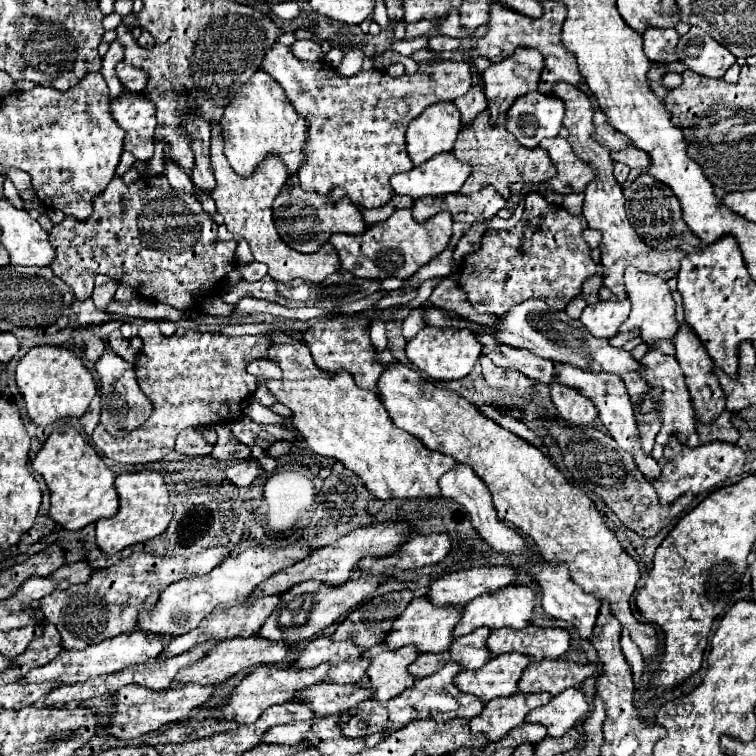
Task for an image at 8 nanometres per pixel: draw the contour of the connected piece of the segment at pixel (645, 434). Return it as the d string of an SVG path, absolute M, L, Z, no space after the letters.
M656 420L654 424L648 424L648 426L642 426L638 422L638 428L640 428L640 438L642 438L642 448L644 448L644 452L650 454L652 446L654 446L654 438L656 438L656 434L660 430L660 420Z

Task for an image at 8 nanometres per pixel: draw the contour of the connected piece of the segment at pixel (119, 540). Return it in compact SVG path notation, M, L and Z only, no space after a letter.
M156 470L142 472L122 472L116 476L116 492L120 496L120 508L112 518L100 518L96 522L96 542L102 552L116 554L134 542L144 542L160 536L172 520L172 502L164 478Z

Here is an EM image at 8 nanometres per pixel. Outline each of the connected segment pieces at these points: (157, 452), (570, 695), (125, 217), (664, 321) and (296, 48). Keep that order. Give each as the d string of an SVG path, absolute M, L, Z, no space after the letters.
M156 322L142 324L138 334L144 340L142 352L138 352L136 358L136 376L142 392L152 402L152 414L150 418L136 430L126 432L124 438L116 438L102 424L98 424L92 432L94 446L108 456L114 462L126 462L126 464L144 464L162 460L166 454L174 450L174 438L186 428L186 426L206 426L206 424L222 424L230 422L234 418L240 418L244 414L244 400L256 390L256 380L246 372L246 364L256 358L268 358L268 336L224 336L218 332L200 332L196 328L178 328L172 336L164 336L158 330Z
M568 688L554 696L546 706L532 710L526 722L538 722L548 728L548 736L564 736L584 714L588 712L588 702L582 690Z
M142 176L134 184L124 184L122 178L114 178L104 192L92 200L92 216L76 220L66 216L60 224L54 224L48 240L56 250L50 262L52 272L64 280L78 300L88 300L94 290L94 276L106 274L116 282L132 286L140 296L150 302L170 304L178 310L194 308L200 298L220 286L222 278L232 270L234 264L234 240L220 240L216 234L216 222L204 214L196 198L176 198L176 190L168 184L166 176Z
M628 266L624 272L624 286L632 302L632 310L626 322L620 326L620 330L628 332L632 328L640 328L640 336L644 342L652 342L656 338L672 338L676 334L678 322L674 318L674 300L668 284L656 274L644 274L634 266Z
M298 40L292 44L292 52L296 52L296 56L300 56L302 60L318 60L324 58L320 44L312 42L312 40Z

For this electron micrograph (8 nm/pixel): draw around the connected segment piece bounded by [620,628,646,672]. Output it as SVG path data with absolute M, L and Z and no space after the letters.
M622 628L620 644L622 644L622 652L624 652L624 656L626 656L626 660L628 660L630 668L632 668L632 672L636 672L636 670L644 670L646 662L644 662L642 654L640 654L638 646L636 646L636 644L632 642L632 638L628 636L628 630L626 630L626 628Z

